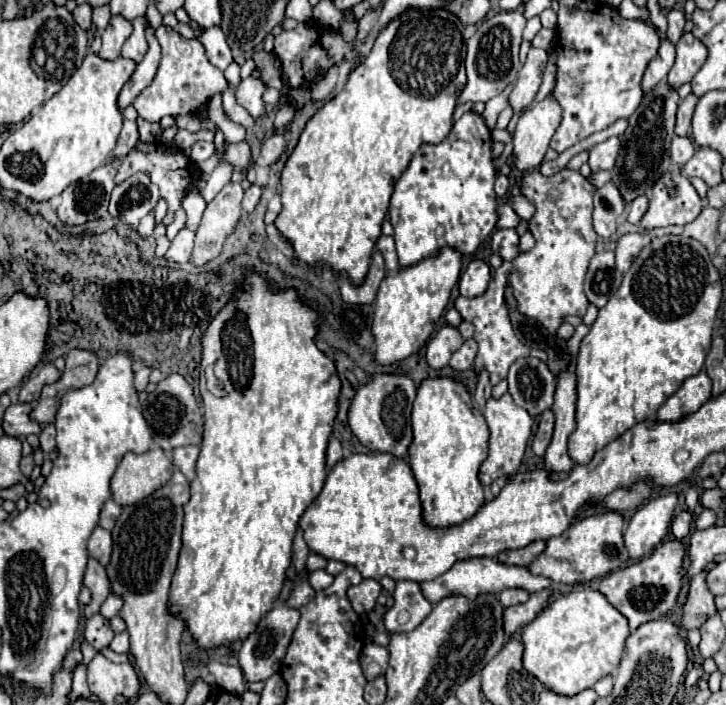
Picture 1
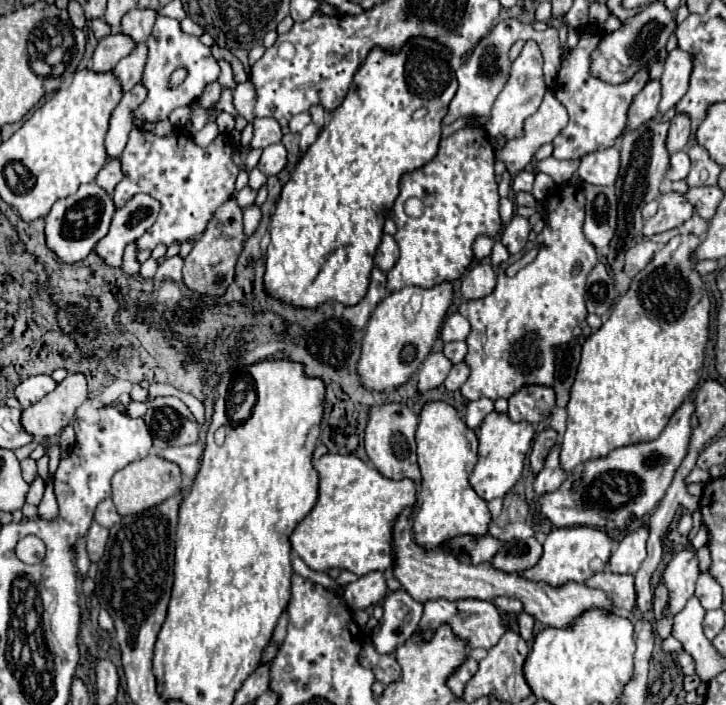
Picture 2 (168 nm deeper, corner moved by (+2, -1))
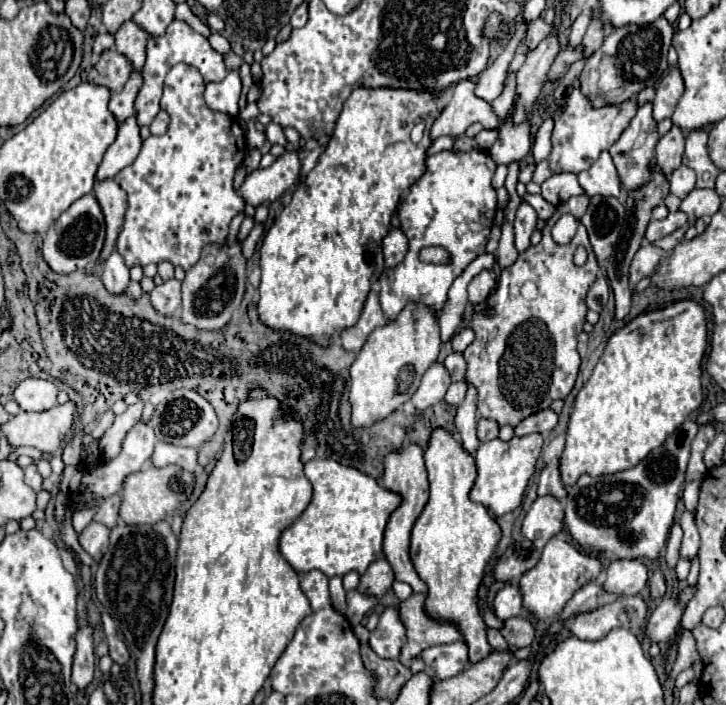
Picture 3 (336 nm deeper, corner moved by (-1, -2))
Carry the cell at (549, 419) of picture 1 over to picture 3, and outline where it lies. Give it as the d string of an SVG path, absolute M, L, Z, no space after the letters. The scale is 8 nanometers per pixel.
M554 457L550 463L544 465L540 473L540 483L538 483L538 495L554 495L558 499L566 497L566 489L560 479L560 469L558 469L558 457Z

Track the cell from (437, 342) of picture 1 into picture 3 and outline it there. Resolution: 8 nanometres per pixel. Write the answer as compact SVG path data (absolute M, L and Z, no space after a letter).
M438 361L432 363L432 367L424 373L418 391L412 397L412 405L420 411L426 409L426 407L436 405L438 401L444 399L444 393L448 389L448 385L450 385L448 369Z

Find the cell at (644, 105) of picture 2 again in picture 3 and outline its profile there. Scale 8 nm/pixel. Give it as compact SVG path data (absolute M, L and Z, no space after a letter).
M644 103L638 107L620 139L610 147L610 155L626 191L634 191L650 179L648 163L654 157L658 139L656 121L652 119L652 103Z

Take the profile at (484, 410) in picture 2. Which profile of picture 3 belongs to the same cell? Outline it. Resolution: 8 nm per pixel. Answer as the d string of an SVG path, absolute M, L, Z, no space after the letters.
M480 419L478 421L478 439L484 443L484 441L492 441L498 437L498 423L494 419Z

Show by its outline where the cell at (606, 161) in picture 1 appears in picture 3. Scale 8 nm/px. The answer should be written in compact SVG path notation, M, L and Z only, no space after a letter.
M604 151L596 163L592 163L590 169L578 173L580 187L586 191L586 195L604 195L604 197L618 197L622 187L620 187L620 177L616 175L616 167L612 163L612 157L608 151Z

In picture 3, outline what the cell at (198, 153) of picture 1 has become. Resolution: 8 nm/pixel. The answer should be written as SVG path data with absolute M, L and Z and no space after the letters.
M228 71L224 81L220 81L220 83L208 83L204 97L206 97L208 109L236 117L238 115L238 97L240 97L238 71Z

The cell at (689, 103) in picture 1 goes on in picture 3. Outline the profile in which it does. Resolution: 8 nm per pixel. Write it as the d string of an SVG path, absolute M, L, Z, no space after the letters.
M672 127L656 145L656 163L658 167L670 175L676 167L682 165L682 155L684 155L684 133L680 127Z

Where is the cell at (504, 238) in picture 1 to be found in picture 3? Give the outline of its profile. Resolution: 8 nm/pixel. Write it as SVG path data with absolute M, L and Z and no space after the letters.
M522 203L518 207L516 221L514 221L518 253L524 253L530 247L530 235L534 229L536 229L536 211L528 203Z

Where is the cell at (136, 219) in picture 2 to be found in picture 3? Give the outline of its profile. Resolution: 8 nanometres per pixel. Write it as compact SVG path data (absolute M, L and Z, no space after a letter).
M112 251L112 255L104 261L100 279L110 293L122 293L128 287L130 283L128 267L124 263L124 257L118 251Z

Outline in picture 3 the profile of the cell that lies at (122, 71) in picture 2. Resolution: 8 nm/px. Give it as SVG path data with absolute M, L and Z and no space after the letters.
M132 71L132 75L130 75L128 83L124 85L124 89L120 93L112 93L110 111L116 115L118 123L122 123L126 117L130 117L134 113L134 99L136 99L140 87L142 87L142 73Z

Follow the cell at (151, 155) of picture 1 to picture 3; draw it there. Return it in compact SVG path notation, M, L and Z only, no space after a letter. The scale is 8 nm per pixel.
M178 63L176 67L172 67L166 75L166 81L164 81L164 97L162 97L162 109L170 115L170 125L168 125L168 131L160 137L154 137L150 135L148 139L144 139L142 143L142 149L138 153L138 157L134 159L132 165L128 165L126 169L122 169L114 179L116 183L128 193L128 209L126 209L126 215L124 215L124 227L116 239L116 249L122 253L124 261L128 267L132 265L148 265L148 263L160 263L160 261L170 261L172 265L180 265L184 269L190 269L198 259L200 259L200 251L204 245L216 241L216 243L222 243L224 237L228 235L228 225L232 221L234 215L238 215L240 211L244 211L244 199L234 191L232 187L232 179L234 179L234 169L236 165L244 159L246 155L246 139L244 139L244 131L240 129L238 121L230 115L224 115L224 113L212 113L206 103L204 103L204 81L200 77L200 73L192 67L192 65L186 65L186 63Z

